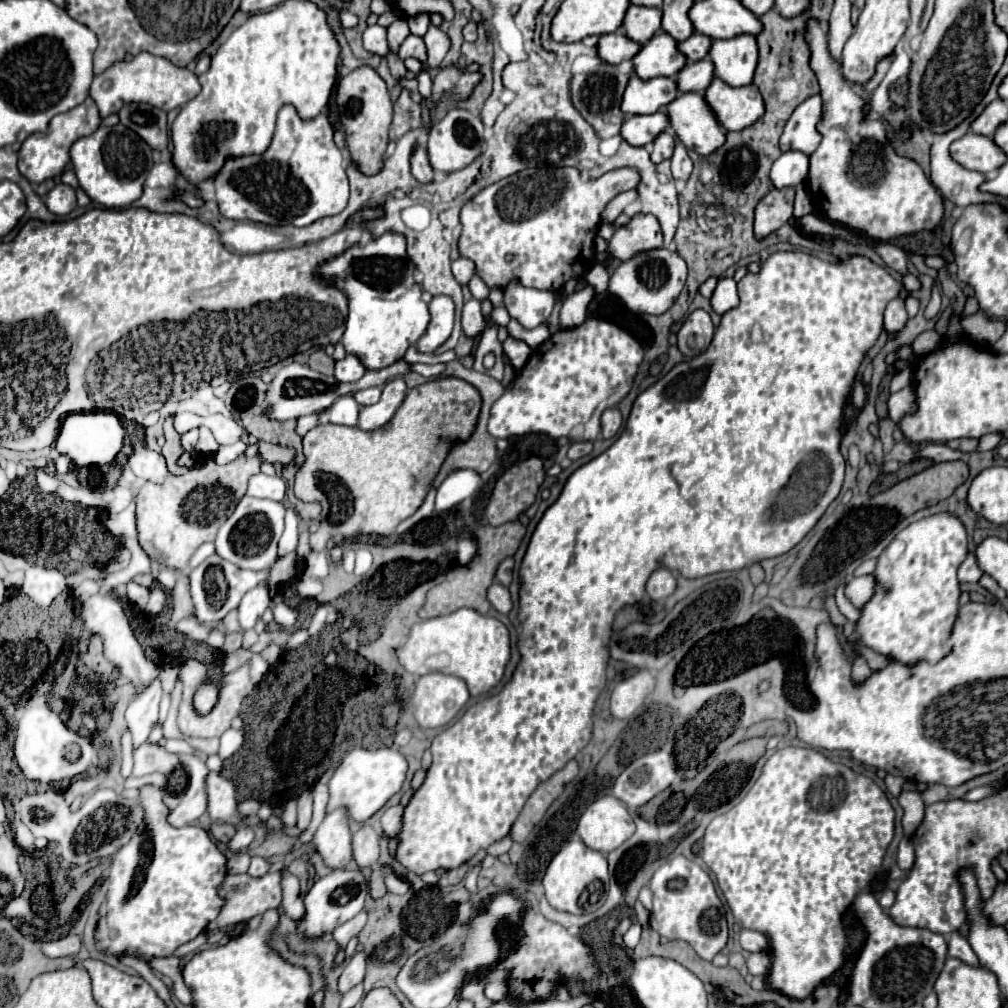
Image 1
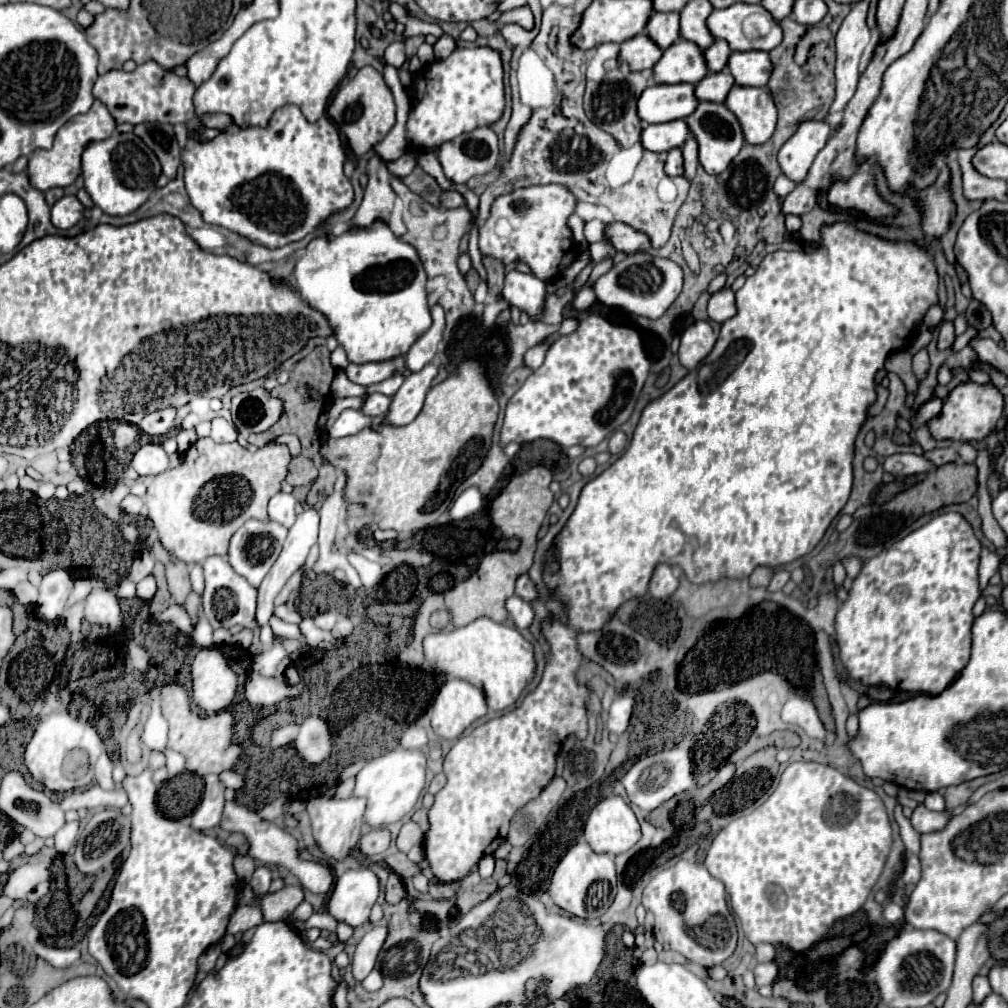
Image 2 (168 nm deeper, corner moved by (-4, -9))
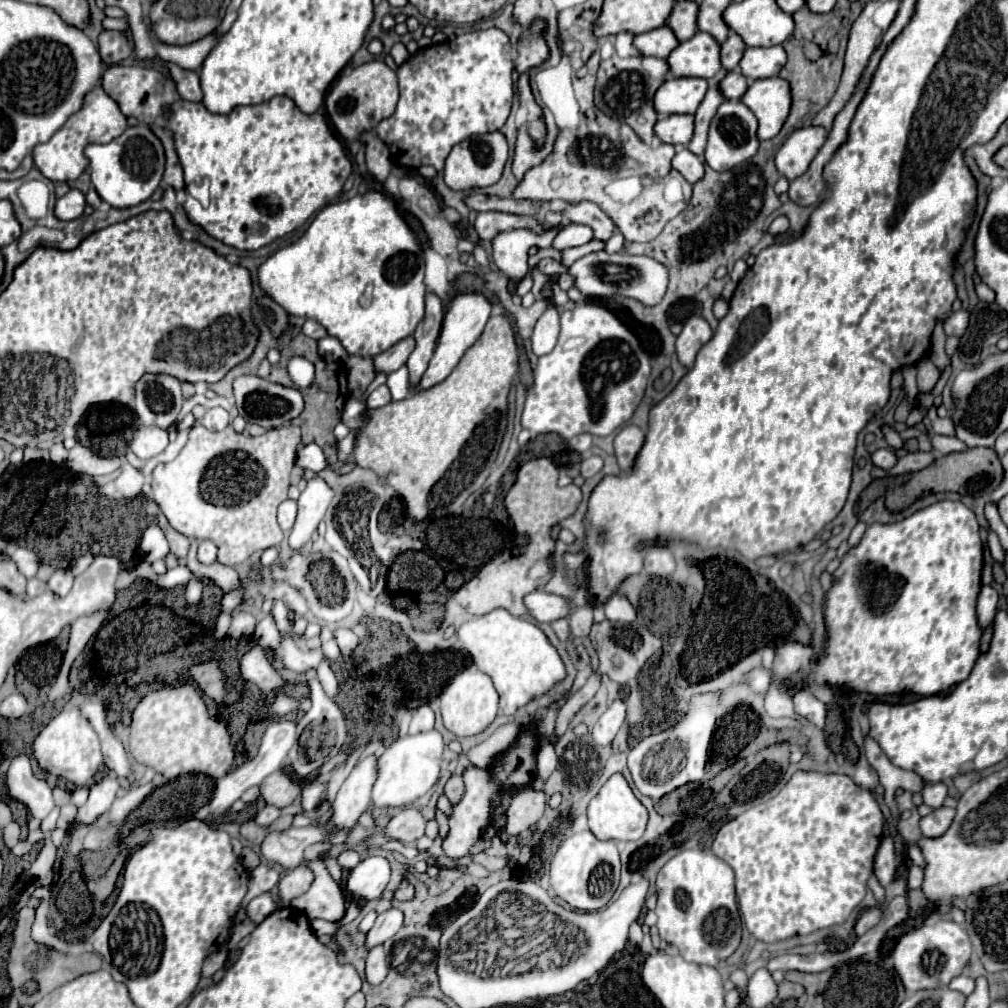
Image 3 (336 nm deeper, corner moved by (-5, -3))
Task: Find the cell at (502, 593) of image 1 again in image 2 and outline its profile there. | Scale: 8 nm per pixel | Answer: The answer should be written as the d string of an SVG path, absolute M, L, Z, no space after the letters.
M512 595L512 597L506 601L506 611L508 611L510 619L514 621L514 625L516 625L518 629L530 627L532 617L534 617L534 611L532 611L532 607L530 607L528 601L520 599L518 595Z

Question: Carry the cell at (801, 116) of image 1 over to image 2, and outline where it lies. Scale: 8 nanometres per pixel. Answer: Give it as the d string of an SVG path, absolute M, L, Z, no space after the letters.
M804 121L798 131L778 151L782 171L794 181L802 183L814 163L818 151L830 139L830 125L826 121Z

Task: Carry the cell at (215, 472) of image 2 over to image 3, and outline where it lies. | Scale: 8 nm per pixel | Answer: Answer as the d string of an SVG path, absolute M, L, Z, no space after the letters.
M231 425L217 433L205 427L193 427L189 433L189 441L181 449L181 453L173 461L159 463L155 467L151 481L155 503L161 507L171 527L179 533L195 537L199 541L213 541L219 549L219 563L229 567L241 565L249 561L255 553L261 553L267 547L275 547L283 541L283 531L277 523L277 507L287 499L289 473L295 465L299 441L301 431L297 425L275 427L265 431L261 437L237 433Z

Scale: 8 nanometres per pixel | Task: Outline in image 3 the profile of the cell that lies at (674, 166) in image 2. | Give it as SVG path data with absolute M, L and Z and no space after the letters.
M687 147L679 149L677 155L673 157L673 167L691 183L699 183L705 175L705 165L701 161L701 157L697 157L695 153L691 153Z

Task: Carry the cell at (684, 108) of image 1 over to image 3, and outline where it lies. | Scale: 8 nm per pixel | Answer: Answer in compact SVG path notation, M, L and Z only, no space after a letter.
M729 99L725 101L719 109L717 115L711 123L709 129L709 141L705 149L705 163L715 169L715 171L729 171L735 165L751 159L759 149L759 139L757 139L757 119L751 113L751 109L741 103L739 99Z

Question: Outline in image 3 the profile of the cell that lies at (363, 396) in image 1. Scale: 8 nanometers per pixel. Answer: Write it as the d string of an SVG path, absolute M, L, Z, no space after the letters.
M379 385L367 399L369 409L377 409L377 407L385 407L387 403L391 403L391 393L387 385Z

